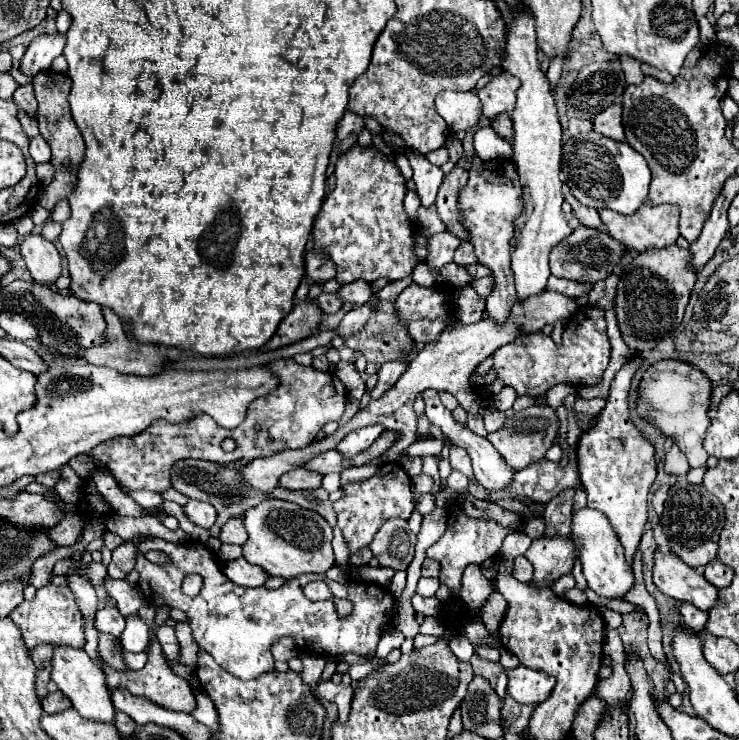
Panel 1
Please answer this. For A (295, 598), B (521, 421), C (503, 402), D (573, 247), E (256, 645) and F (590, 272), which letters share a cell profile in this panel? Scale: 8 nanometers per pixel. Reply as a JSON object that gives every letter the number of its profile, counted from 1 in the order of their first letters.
{"A":1,"B":2,"C":3,"D":4,"E":1,"F":4}

